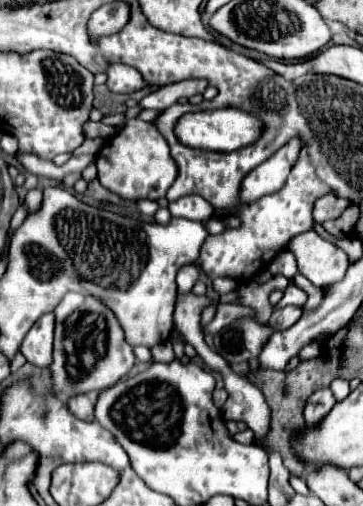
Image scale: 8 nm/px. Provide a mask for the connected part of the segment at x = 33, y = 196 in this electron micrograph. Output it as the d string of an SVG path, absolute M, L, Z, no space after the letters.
M33 188L25 194L25 200L23 200L23 206L27 210L27 214L33 214L41 208L41 200L43 200L43 192L39 188Z

